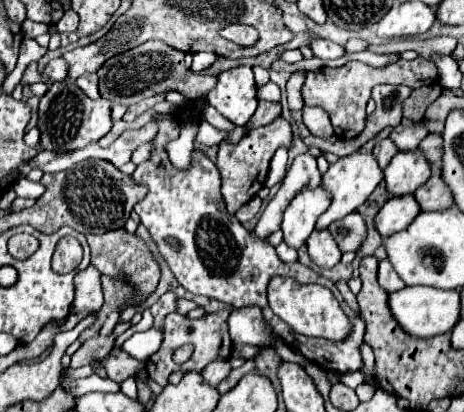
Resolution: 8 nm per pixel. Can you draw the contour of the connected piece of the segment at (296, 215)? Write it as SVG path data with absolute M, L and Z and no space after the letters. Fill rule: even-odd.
M321 187L305 189L305 191L297 193L297 197L285 209L283 225L281 225L285 241L291 247L299 249L307 241L307 237L315 229L317 217L321 213L325 213L331 199L333 197L329 197L329 191L321 189Z

